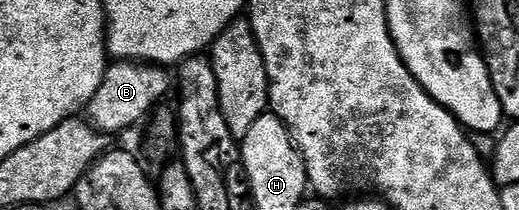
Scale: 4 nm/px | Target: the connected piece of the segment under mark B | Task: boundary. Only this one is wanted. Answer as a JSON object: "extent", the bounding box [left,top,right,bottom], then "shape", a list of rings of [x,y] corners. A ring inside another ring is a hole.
{"extent":[86,60,174,134],"shape":[[[121,60],[109,63],[107,70],[104,71],[102,86],[98,86],[94,98],[90,98],[90,102],[86,105],[88,123],[105,134],[124,132],[127,128],[134,127],[148,111],[149,115],[163,101],[160,99],[171,88],[173,91],[174,80],[170,72],[168,76],[168,72],[167,67],[147,62]]]}

